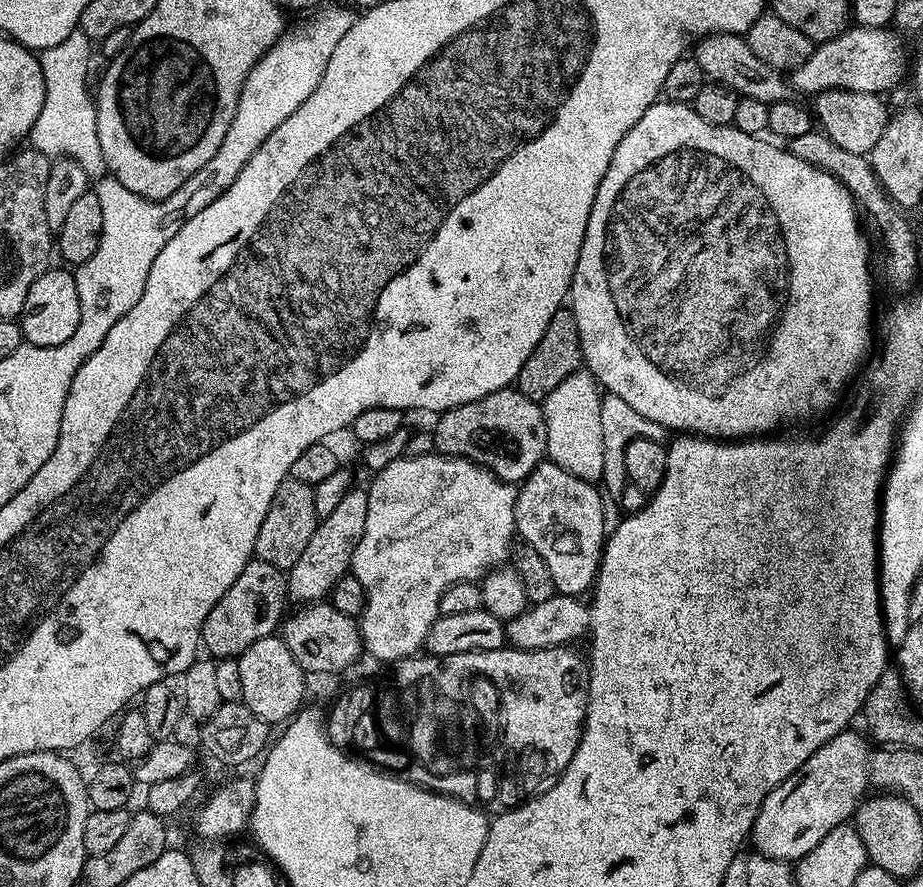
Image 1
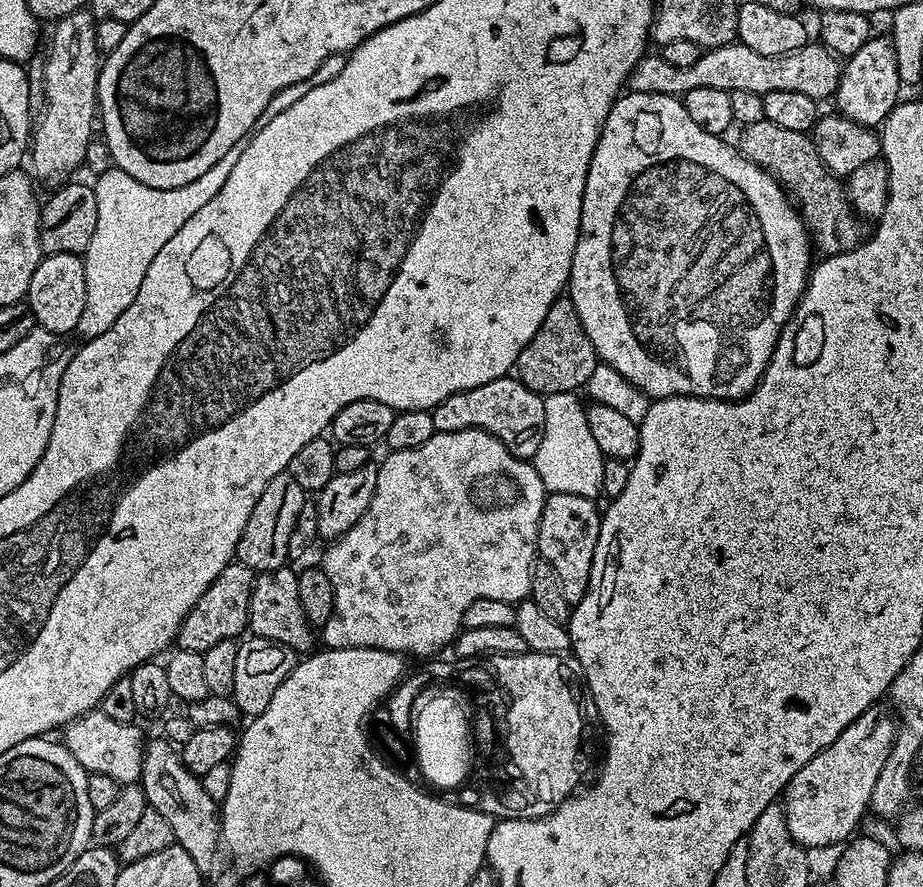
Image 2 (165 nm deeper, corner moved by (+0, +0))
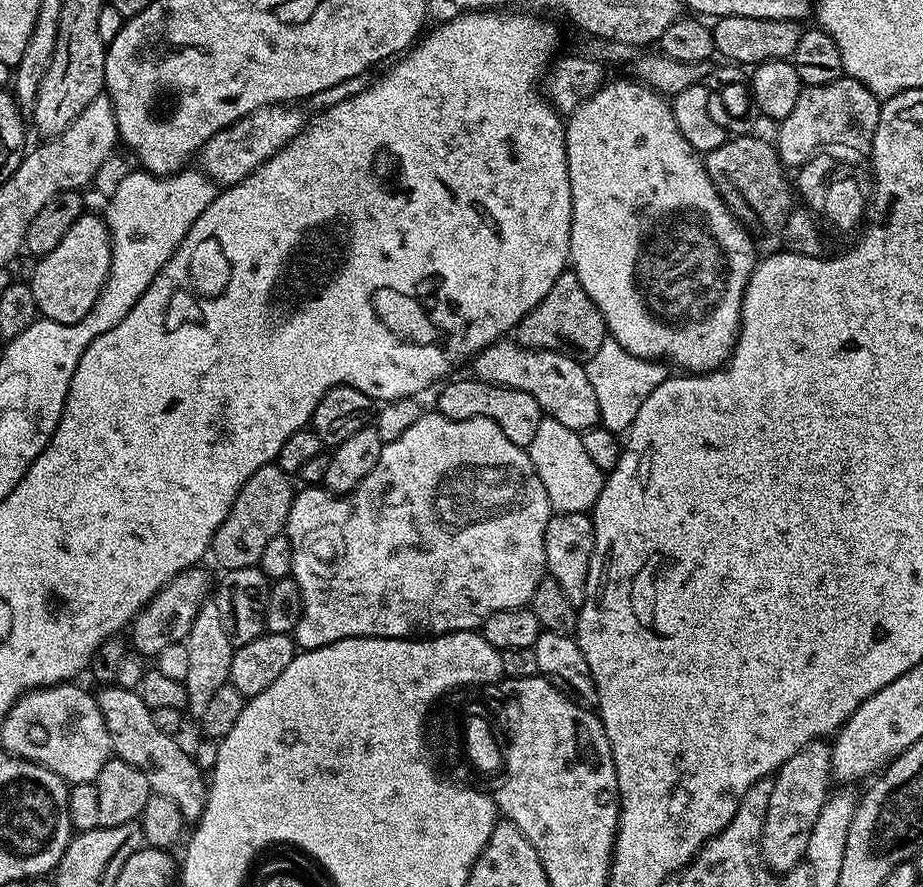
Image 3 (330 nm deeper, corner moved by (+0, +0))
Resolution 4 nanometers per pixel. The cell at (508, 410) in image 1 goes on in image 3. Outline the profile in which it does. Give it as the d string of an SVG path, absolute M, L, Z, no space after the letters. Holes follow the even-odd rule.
M475 378L456 379L449 379L439 389L441 392L436 396L435 411L451 420L490 418L490 422L498 422L502 434L506 434L514 446L527 450L530 442L534 442L534 434L538 434L538 426L546 418L546 413L538 406L538 402L534 402L526 390L514 390L504 384L491 384Z

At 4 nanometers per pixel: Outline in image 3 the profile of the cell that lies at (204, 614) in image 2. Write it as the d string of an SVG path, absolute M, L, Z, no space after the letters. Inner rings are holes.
M204 566L188 568L178 574L165 586L161 592L147 604L130 625L130 644L135 651L140 652L145 658L154 658L168 644L179 644L187 641L190 630L198 610L213 595L214 576L204 569Z

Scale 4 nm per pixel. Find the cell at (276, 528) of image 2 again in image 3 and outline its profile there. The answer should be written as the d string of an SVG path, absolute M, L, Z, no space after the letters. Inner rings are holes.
M275 462L262 466L254 470L254 474L250 474L250 478L234 498L222 526L218 526L212 539L210 556L221 564L221 569L254 568L259 565L262 550L266 550L270 538L285 531L294 495L292 480L293 477Z

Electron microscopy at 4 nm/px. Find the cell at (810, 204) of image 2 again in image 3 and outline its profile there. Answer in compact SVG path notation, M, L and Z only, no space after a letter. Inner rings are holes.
M733 135L718 150L707 153L703 161L724 203L738 213L757 245L768 254L781 251L786 218L794 207L794 188L789 177L784 177L786 168L776 153L775 143L760 136Z

